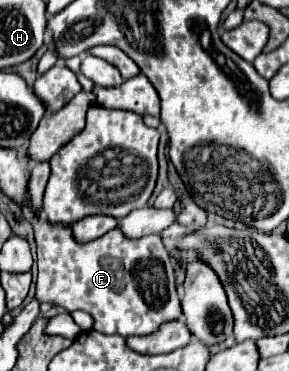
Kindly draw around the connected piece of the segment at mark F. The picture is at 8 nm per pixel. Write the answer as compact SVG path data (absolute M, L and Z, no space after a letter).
M30 217L34 225L36 245L38 245L38 279L36 279L36 299L40 303L52 303L64 307L68 313L82 309L92 315L94 329L104 335L150 335L158 331L168 319L180 319L180 297L174 283L174 263L160 239L160 235L146 235L142 239L126 239L120 229L112 229L100 239L86 245L74 241L70 227L50 225L46 219Z

